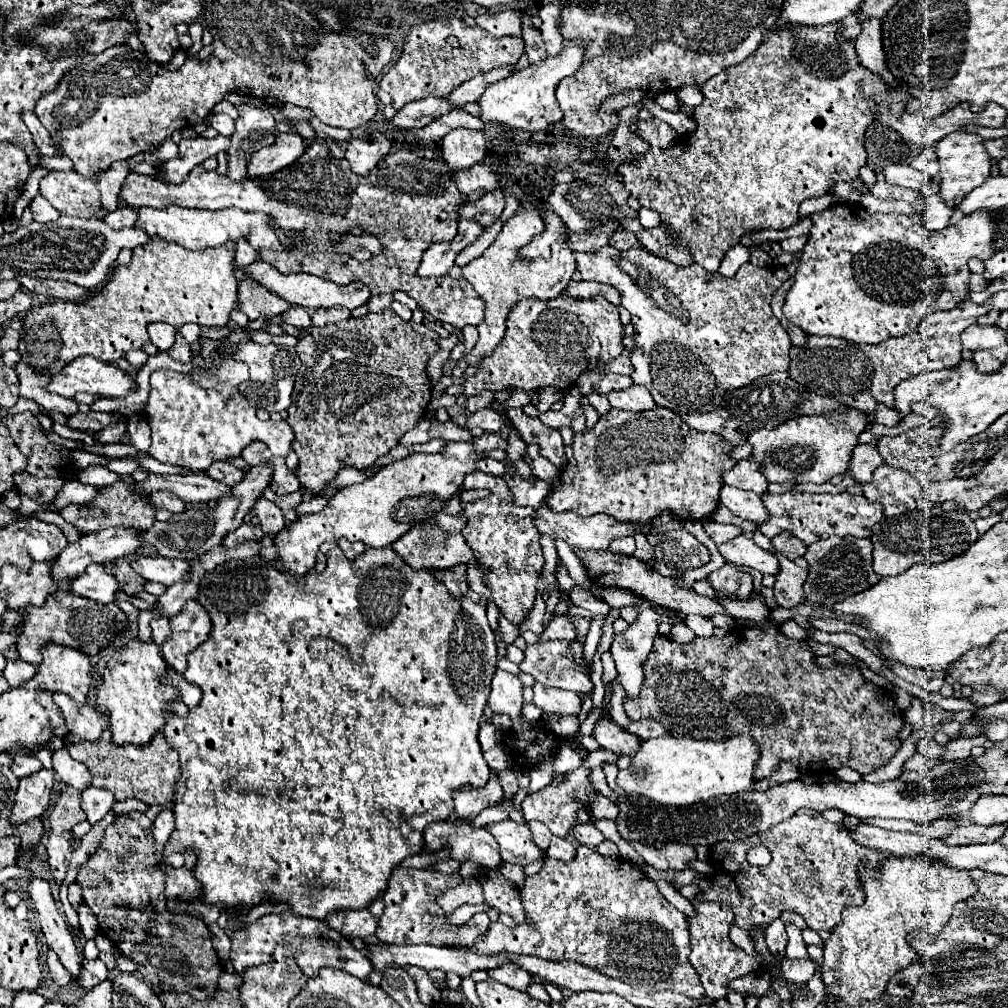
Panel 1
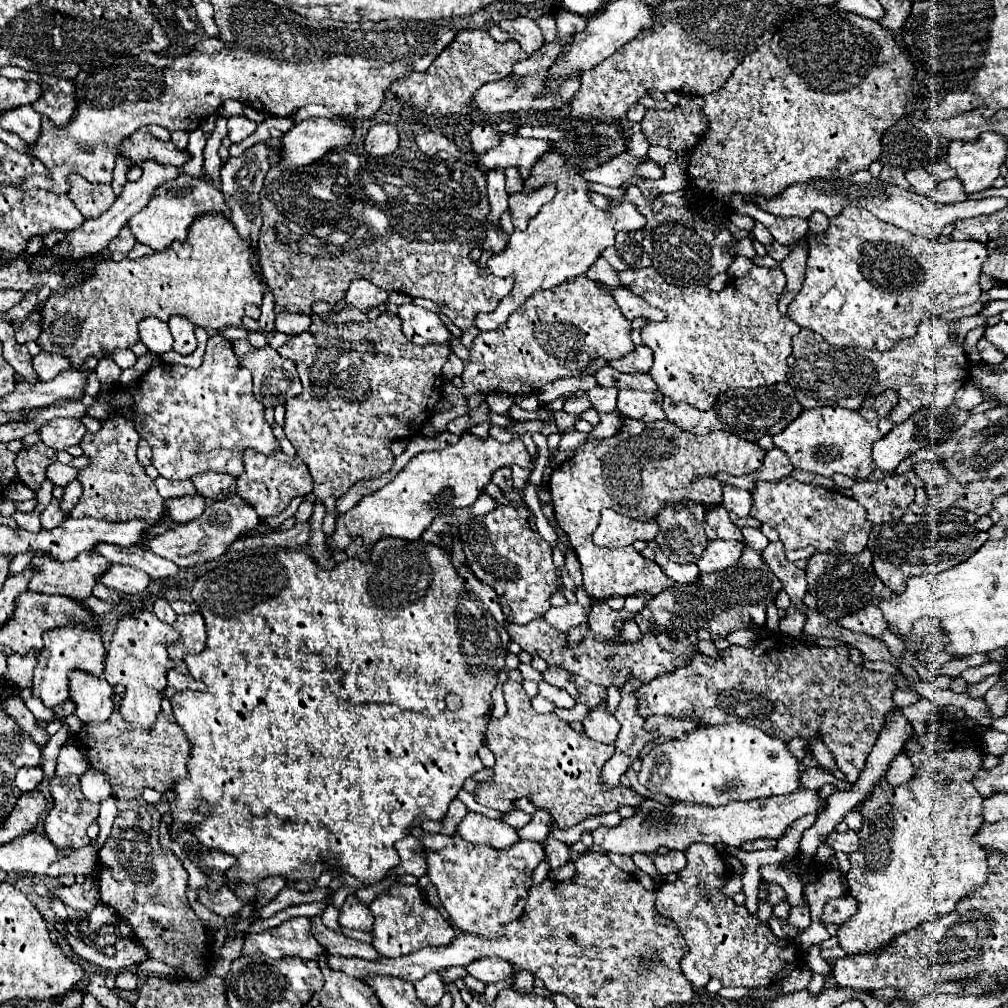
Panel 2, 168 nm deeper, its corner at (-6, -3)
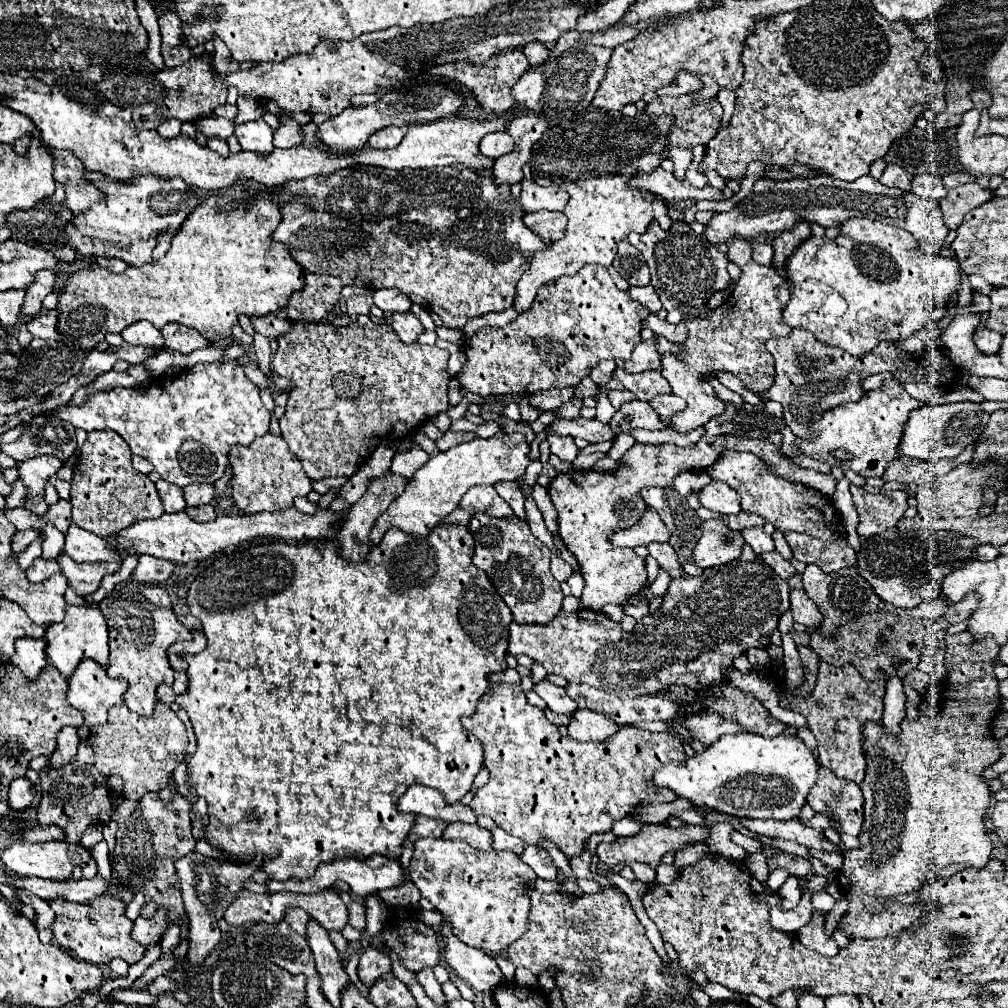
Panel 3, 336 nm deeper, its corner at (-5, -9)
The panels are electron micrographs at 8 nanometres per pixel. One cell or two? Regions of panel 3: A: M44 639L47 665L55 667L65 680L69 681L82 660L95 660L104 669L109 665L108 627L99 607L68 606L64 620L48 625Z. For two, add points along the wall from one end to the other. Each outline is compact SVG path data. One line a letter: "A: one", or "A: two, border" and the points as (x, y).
A: one

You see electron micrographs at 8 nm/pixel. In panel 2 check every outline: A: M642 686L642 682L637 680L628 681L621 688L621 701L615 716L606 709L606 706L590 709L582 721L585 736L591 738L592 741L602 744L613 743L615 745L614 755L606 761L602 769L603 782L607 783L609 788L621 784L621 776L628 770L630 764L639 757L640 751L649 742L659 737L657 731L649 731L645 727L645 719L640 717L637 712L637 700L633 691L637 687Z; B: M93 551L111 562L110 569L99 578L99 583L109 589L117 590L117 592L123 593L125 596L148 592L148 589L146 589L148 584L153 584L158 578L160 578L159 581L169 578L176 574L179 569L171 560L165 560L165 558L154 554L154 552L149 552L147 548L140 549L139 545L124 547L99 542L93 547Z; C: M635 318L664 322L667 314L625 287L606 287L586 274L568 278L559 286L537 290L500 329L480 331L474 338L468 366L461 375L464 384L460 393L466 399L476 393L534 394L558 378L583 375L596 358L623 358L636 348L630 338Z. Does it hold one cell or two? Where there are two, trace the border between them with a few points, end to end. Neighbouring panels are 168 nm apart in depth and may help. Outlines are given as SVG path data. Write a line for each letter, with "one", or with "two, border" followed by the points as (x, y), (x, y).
A: two, border (615, 716), (620, 726), (615, 743)
B: two, border (111, 564), (118, 563), (141, 569), (154, 580)
C: two, border (608, 287), (619, 310), (631, 321)

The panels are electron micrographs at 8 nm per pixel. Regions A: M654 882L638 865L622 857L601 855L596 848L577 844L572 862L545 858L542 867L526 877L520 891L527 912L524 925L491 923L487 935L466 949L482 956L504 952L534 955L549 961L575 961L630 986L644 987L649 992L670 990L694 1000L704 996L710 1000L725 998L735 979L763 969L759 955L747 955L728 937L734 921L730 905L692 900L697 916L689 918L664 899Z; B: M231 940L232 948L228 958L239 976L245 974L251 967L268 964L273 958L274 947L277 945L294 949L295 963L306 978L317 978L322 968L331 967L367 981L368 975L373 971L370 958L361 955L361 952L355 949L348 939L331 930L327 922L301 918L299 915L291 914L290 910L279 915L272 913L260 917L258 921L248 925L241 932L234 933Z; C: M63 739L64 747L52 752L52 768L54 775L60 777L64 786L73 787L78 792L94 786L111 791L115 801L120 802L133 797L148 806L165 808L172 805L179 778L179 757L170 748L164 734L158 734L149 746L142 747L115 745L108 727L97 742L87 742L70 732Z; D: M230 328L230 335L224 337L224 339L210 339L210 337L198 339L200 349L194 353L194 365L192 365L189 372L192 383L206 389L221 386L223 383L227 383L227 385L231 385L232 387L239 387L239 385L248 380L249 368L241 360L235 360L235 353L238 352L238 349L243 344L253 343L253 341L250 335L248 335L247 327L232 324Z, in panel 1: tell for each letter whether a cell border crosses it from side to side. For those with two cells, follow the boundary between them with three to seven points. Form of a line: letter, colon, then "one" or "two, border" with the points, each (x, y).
A: two, border (689, 918), (690, 951), (688, 960), (698, 975), (705, 995)
B: one
C: two, border (64, 745), (67, 751), (89, 771), (92, 785)
D: one

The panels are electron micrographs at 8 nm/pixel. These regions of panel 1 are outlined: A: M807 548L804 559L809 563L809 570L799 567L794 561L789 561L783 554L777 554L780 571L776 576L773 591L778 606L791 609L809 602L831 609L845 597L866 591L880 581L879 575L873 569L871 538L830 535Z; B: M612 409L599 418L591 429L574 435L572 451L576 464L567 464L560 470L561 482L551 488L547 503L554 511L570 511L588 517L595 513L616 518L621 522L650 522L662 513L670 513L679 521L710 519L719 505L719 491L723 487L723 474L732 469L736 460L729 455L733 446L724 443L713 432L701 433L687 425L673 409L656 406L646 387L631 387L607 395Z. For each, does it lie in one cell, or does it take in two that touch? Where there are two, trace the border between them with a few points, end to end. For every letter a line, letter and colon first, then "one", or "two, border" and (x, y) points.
A: two, border (808, 570), (802, 585), (807, 601)
B: two, border (657, 406), (639, 411), (612, 408)

